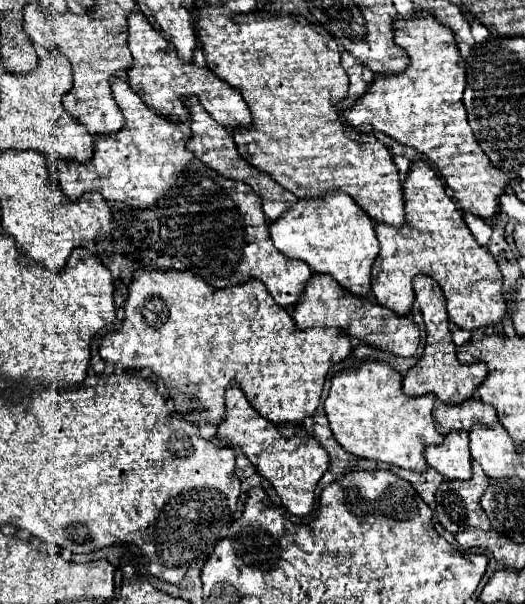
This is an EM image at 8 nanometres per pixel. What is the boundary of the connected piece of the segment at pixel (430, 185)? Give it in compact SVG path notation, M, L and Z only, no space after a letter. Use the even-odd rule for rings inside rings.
M413 161L409 175L403 181L405 199L405 223L401 227L375 223L377 239L381 245L379 257L371 271L371 289L379 305L409 315L415 293L411 279L417 273L427 273L439 281L445 299L449 319L467 331L497 325L507 313L503 297L503 275L495 257L481 247L463 221L463 213L445 193L445 185L439 175L425 161Z

